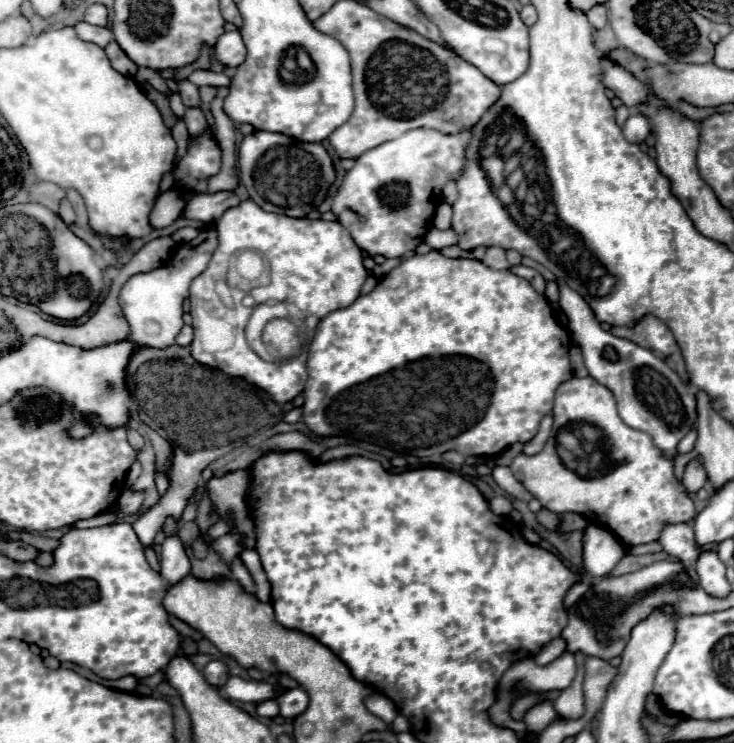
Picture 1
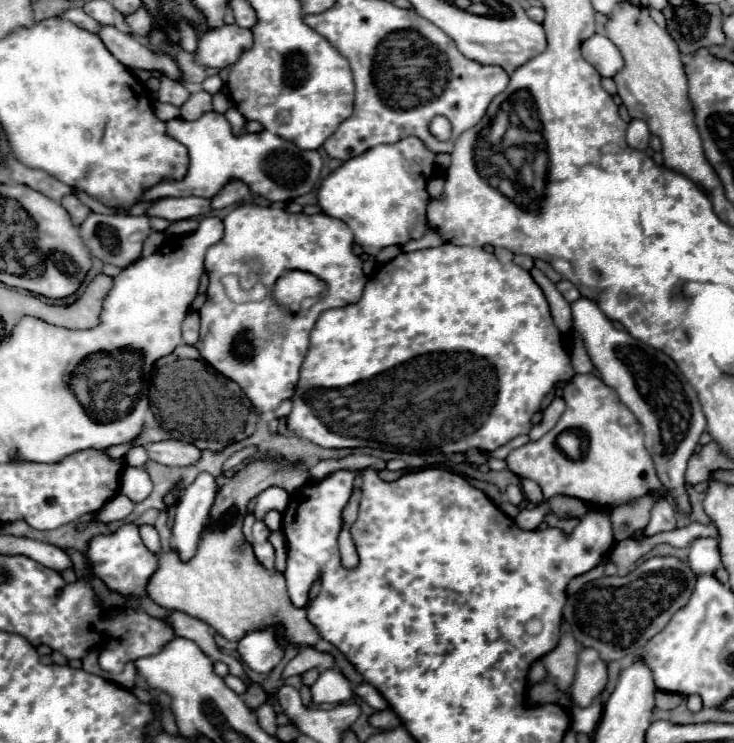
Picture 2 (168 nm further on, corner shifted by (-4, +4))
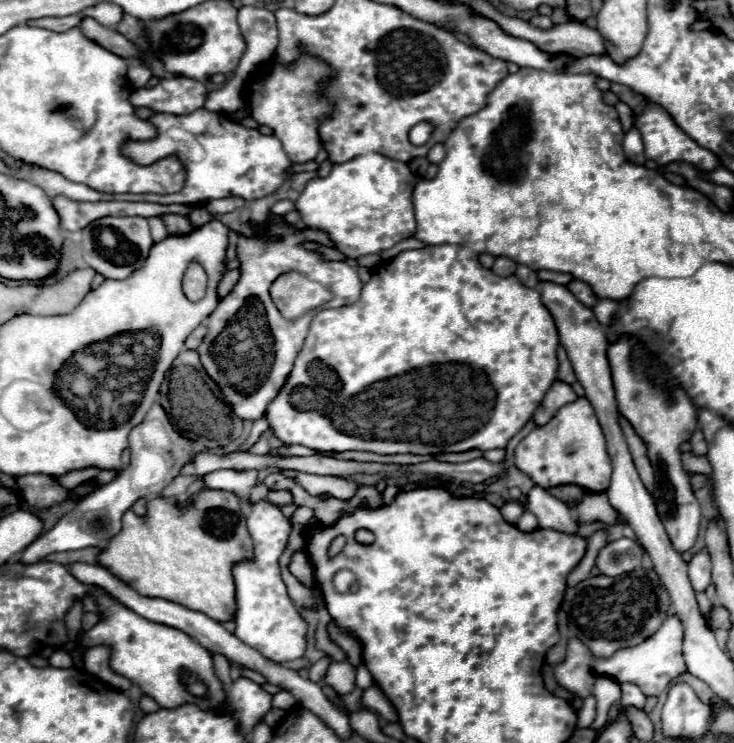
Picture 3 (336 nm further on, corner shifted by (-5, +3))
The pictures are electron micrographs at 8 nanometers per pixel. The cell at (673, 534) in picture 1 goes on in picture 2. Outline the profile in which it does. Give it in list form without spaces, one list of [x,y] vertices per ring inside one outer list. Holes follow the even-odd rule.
[[[660,499],[652,509],[652,519],[644,529],[644,535],[656,535],[676,529],[676,511],[666,499]]]

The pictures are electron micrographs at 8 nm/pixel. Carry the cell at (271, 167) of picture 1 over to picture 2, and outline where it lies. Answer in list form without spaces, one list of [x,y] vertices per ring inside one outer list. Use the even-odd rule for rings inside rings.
[[[210,111],[196,121],[172,119],[166,123],[168,135],[186,145],[190,165],[188,173],[180,181],[162,181],[160,185],[148,189],[142,197],[146,199],[162,199],[162,197],[188,197],[198,195],[212,199],[214,191],[226,183],[226,179],[242,179],[254,195],[262,195],[270,203],[290,203],[310,191],[314,191],[320,183],[322,157],[318,151],[302,151],[292,141],[286,141],[272,131],[262,133],[246,133],[240,137],[232,135],[231,127],[224,114]]]

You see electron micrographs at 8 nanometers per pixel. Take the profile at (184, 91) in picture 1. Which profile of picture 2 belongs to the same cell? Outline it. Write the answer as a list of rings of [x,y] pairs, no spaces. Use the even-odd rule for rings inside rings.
[[[102,27],[98,37],[106,45],[106,49],[130,71],[154,69],[174,81],[184,81],[182,71],[174,59],[170,59],[168,55],[152,53],[146,45],[142,45],[140,41],[132,39],[130,35],[118,31],[116,27]]]

